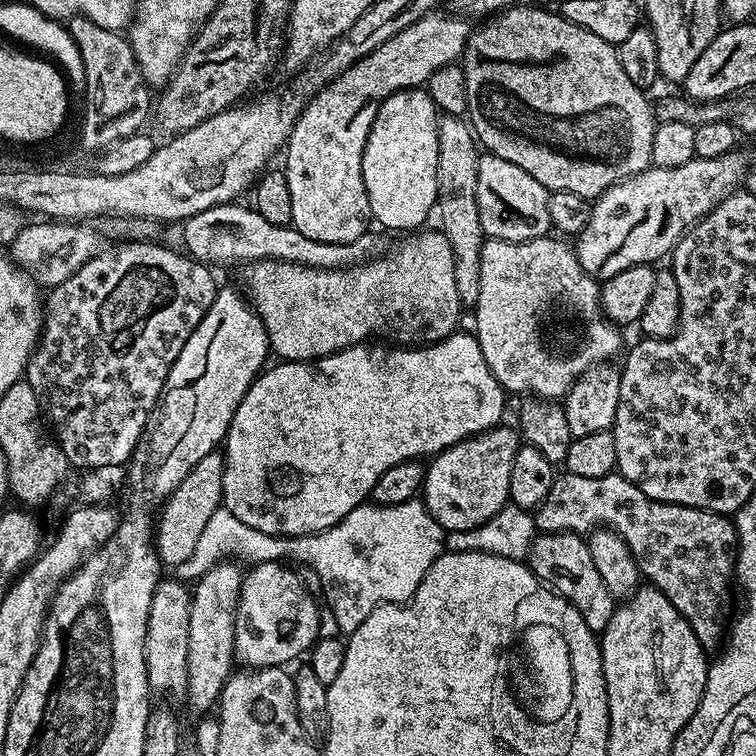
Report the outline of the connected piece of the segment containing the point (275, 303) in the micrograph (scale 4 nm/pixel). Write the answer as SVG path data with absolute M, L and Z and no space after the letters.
M416 230L405 235L404 240L397 248L389 247L383 254L365 264L354 264L350 268L311 268L305 264L294 264L291 260L254 260L243 265L244 288L243 295L246 297L256 315L260 317L262 326L268 335L268 346L273 353L276 352L281 361L284 362L315 362L321 360L323 356L329 356L335 352L340 352L344 348L352 348L356 344L363 344L371 341L371 336L381 336L381 341L391 342L396 346L423 346L425 344L437 344L439 340L445 340L457 331L457 317L462 311L455 290L454 278L454 254L451 252L450 242L444 237L440 230L435 232L424 232L428 230Z

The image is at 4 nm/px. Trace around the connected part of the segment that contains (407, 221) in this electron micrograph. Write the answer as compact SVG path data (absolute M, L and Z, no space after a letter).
M423 87L403 88L382 102L374 126L366 138L362 154L362 182L368 195L368 210L373 221L399 234L419 229L433 215L438 194L438 109Z

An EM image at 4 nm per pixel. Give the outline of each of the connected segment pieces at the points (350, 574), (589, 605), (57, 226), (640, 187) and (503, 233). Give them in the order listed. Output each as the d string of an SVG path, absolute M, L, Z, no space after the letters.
M417 498L410 502L402 502L398 506L373 504L365 502L359 504L346 518L342 518L325 532L315 532L309 536L271 536L265 532L254 530L246 526L246 522L238 522L230 510L221 507L214 510L214 514L206 521L202 535L194 546L194 554L188 559L187 571L203 574L209 572L214 565L235 558L237 561L259 562L261 560L283 561L284 556L293 556L297 565L304 565L315 571L321 578L323 603L333 611L337 619L339 631L350 634L370 618L370 614L380 604L403 604L411 600L418 586L426 578L430 566L445 551L445 531L441 524L428 512L423 499Z
M574 532L537 535L528 551L526 563L541 582L575 606L578 614L582 614L582 622L586 622L592 632L602 634L606 630L614 611L614 601L610 590L606 590L606 582L602 582L598 575L594 558L590 558L588 541L583 535Z
M82 222L40 223L44 224L25 223L18 238L14 238L10 246L10 255L21 268L34 273L37 284L51 290L66 282L70 274L74 274L83 264L90 262L90 258L96 256L102 247L102 237L95 227Z
M740 150L720 158L702 158L677 168L655 166L620 180L604 191L592 205L590 222L574 240L574 251L582 270L603 282L639 264L655 265L669 255L685 231L701 220L722 198L744 183L749 157Z
M484 154L479 159L477 204L485 237L522 242L549 235L552 228L549 191L542 186L542 182L538 182L538 178L533 178L531 174L526 174L526 170L514 166L514 162L506 162L506 158Z

